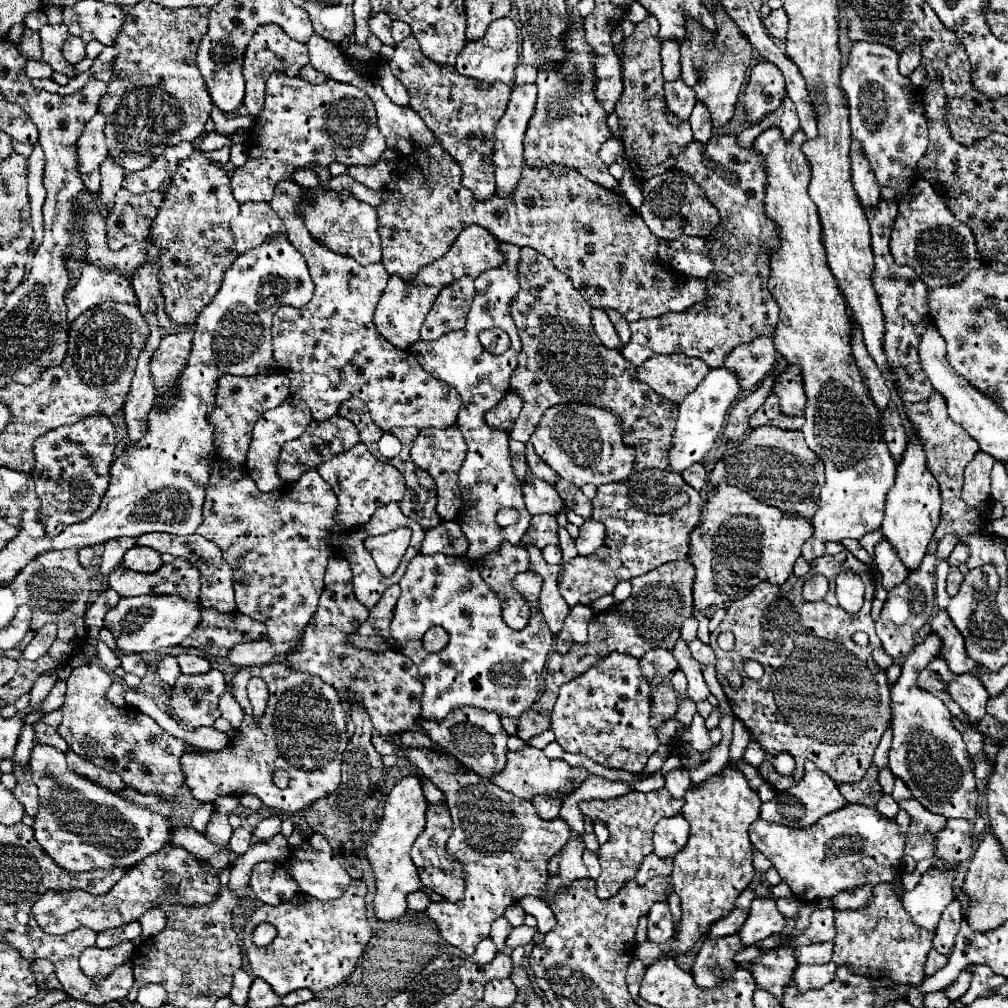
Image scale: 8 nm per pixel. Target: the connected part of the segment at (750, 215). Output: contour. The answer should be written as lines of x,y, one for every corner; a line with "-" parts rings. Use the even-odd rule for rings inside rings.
733,135
711,139
707,145
691,141
679,153
675,171
689,173
703,189
705,197
719,211
719,225
711,237
701,239
695,247
695,237
679,237
665,241
671,249
689,249
707,253
713,261
713,271
707,275
707,299
687,307
683,313
665,313
657,319
641,319
629,323
631,341
623,349
623,357
639,367
653,355
683,353
687,357
703,359
711,369
721,367
725,357
743,343
755,337
773,335
779,305
767,293
769,255
777,249
777,227
763,213
765,197
765,169
763,159
753,149
741,149
-
693,327
693,329
691,329

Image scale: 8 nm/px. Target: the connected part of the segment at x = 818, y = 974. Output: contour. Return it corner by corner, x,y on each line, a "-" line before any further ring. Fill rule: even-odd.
897,877
891,883
879,883
877,887
873,887
873,899
861,909
835,911
837,937
835,937
833,957
827,965
821,967
797,965
793,981
797,983
799,991
827,985
831,981
831,975
845,961
851,963
849,967
853,973
861,973
865,977
873,979
889,977
893,983
919,985
925,979
924,968
933,931
915,929
915,925
911,925
911,917
907,917
907,911
901,905
901,899
903,899
903,885
901,877

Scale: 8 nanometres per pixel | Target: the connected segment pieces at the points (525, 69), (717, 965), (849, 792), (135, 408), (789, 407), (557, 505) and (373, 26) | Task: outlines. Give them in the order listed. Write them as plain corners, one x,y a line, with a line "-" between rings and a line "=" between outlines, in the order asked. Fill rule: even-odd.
517,65
515,67
515,85
533,83
537,79
537,69
531,65
=
739,935
731,937
709,937
703,941
699,955
693,965
695,983
701,987
715,987
723,981
723,973
735,971
733,955
741,951
743,941
739,941
=
871,767
867,775
853,785
839,785
839,791
845,795
847,803
859,803
859,805
869,805
875,807
879,797
881,797
881,785
877,781
879,771
=
147,313
145,319
151,327
151,335
147,339
143,353
137,359
137,371
135,371
135,377
133,377
129,395
127,395
127,403
123,407
125,425
127,425
127,443
143,439
143,433
147,431
147,417
149,417
153,403
155,403
155,391
153,391
151,373
149,373
149,361
151,361
151,355
161,341
161,329
159,329
159,323
155,319
155,313
=
789,365
787,371
775,379
773,391
779,395
779,405
785,415
803,415
807,397
803,393
803,381
799,381
799,369
795,369
795,365
=
531,477
523,483
523,499
531,515
539,515
539,513
555,515
565,509
559,493
555,493
551,485
547,485
537,477
=
377,13
369,17
369,29
373,35
377,35
383,43
393,45
393,37
391,37
391,17
387,17
385,13

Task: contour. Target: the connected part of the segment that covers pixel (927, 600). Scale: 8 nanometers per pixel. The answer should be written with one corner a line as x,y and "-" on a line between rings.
925,555
921,567
917,571
909,571
907,581
893,587
889,591
889,595
887,595
881,617
875,623
875,627
877,627
877,635
881,639
881,647
885,649
885,653
891,659
903,659
913,651
917,631
933,615
933,605
935,605
935,577
933,577
935,575
935,565
937,565
937,557
935,555

